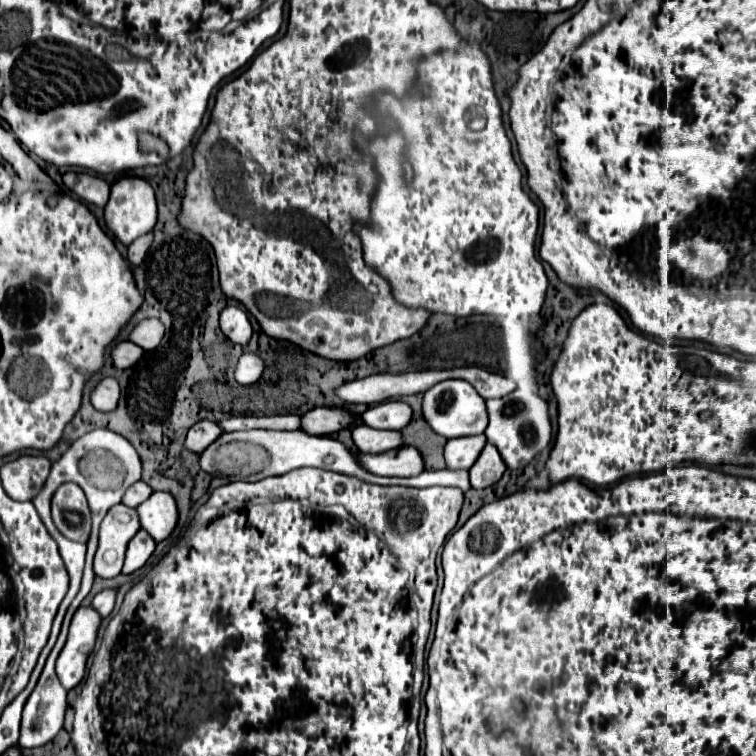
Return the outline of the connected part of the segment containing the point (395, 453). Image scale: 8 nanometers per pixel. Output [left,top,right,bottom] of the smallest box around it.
[359,446,425,476]

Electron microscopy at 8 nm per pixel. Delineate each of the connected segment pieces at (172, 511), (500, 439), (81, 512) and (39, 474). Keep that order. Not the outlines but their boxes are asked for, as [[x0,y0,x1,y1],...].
[[137,492,179,542],[485,390,551,470],[51,484,91,542],[1,456,51,500]]

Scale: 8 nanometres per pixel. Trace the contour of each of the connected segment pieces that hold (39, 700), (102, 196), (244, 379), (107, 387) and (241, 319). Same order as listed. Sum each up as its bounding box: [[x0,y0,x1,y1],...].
[[21,694,67,748],[63,172,109,206],[235,352,265,386],[91,378,121,412],[221,306,253,346]]

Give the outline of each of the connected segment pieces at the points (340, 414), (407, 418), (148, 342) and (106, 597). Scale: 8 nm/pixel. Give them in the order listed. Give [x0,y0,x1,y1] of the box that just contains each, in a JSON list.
[[301,408,355,436],[361,400,413,430],[129,318,165,350],[93,590,117,618]]

